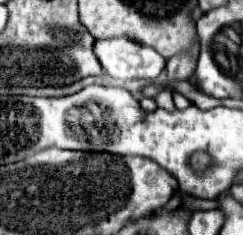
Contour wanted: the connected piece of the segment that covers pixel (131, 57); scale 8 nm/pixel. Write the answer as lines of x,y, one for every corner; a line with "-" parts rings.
109,38
95,40
95,56
101,62
103,70
115,78
157,78
165,68
165,58
149,48
133,42
129,38

